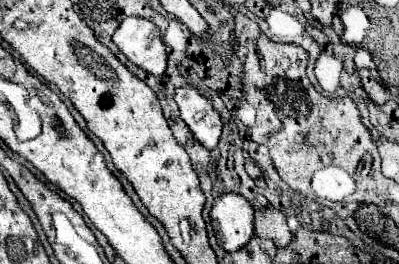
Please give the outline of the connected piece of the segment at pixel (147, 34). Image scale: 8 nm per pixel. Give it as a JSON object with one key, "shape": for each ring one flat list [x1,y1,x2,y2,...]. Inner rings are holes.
{"shape":[[126,18,112,36,120,52,138,68,162,76,166,72,166,48,160,30,146,18]]}

